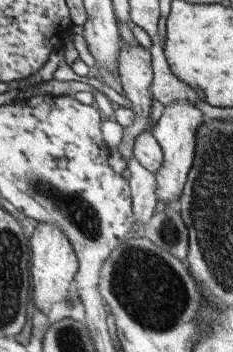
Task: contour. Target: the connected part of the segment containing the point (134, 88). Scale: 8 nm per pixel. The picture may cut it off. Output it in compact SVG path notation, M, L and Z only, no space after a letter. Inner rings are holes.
M121 42L118 58L118 74L118 80L125 91L125 97L129 98L131 101L131 110L134 113L133 124L123 128L122 141L118 144L118 150L121 153L121 156L123 156L126 162L129 162L134 157L134 142L136 136L140 135L142 132L150 130L149 126L151 125L150 113L152 112L152 94L150 86L154 74L152 71L152 57L150 50L141 46L133 47L133 45L127 45L127 43Z

